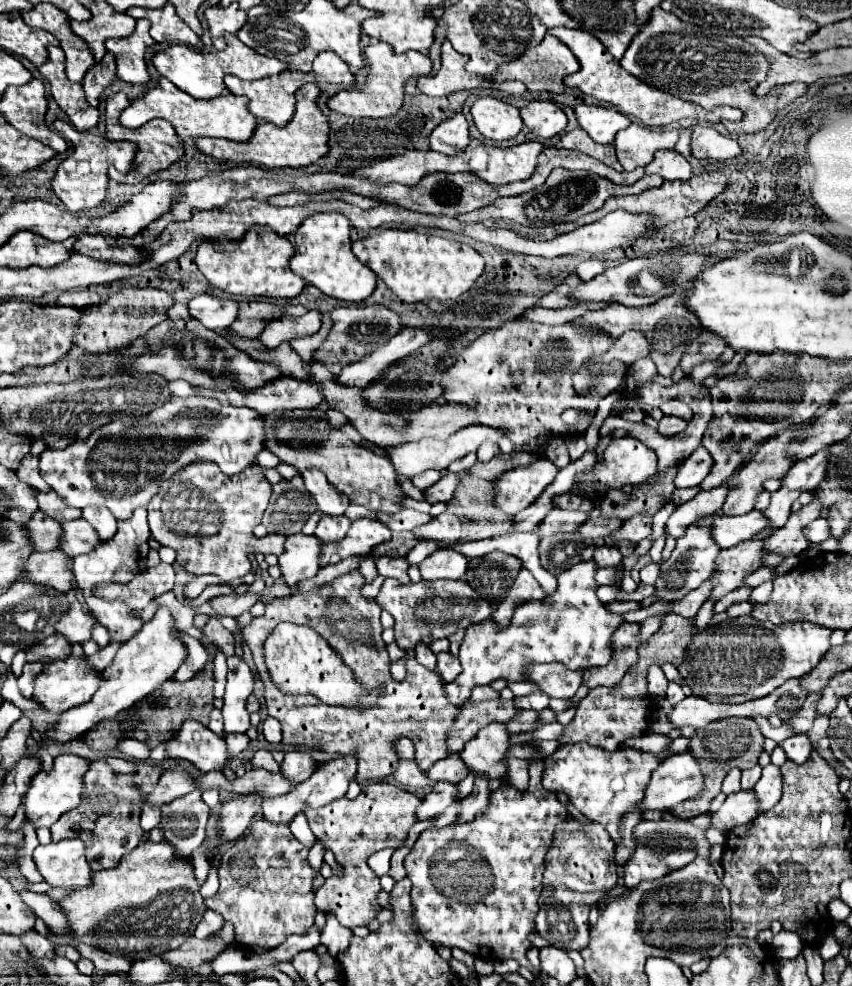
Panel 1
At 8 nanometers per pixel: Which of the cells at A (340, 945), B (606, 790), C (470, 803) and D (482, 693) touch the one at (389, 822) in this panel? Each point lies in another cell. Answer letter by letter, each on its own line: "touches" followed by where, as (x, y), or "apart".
A: touches (338, 921)
B: apart
C: apart
D: apart

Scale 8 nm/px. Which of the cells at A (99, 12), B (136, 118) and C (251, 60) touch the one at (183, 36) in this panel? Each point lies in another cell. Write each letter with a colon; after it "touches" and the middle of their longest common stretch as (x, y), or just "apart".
A: touches (131, 16)
B: apart
C: touches (188, 46)

